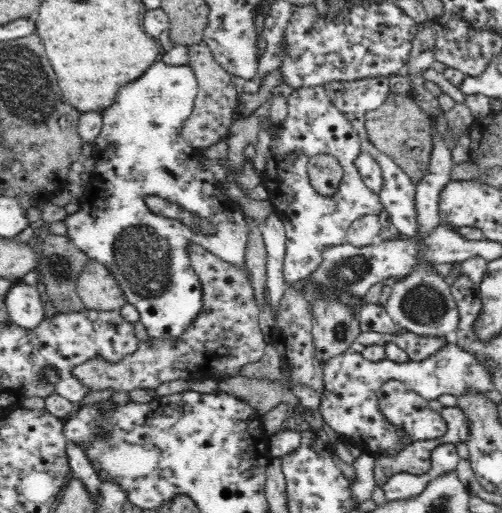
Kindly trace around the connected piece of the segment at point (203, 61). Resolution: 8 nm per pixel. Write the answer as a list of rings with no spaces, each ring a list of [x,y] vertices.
[[[204,41],[188,47],[188,65],[196,75],[197,95],[194,99],[193,111],[181,128],[181,135],[190,146],[201,151],[203,148],[224,141],[229,135],[232,122],[242,118],[234,119],[232,116],[238,105],[239,95],[232,84],[232,77],[216,62],[212,51]]]

